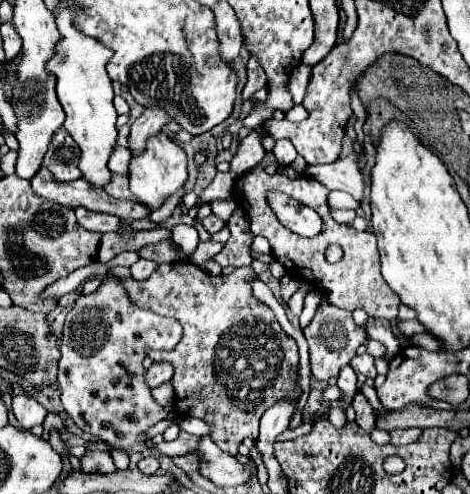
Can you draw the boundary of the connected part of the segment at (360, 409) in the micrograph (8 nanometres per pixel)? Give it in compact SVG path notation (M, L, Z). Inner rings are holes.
M361 392L355 394L355 398L353 398L353 408L355 408L355 414L357 414L355 422L357 422L365 432L371 432L371 430L375 428L375 416L373 416L371 404L367 402L367 398L365 398Z

